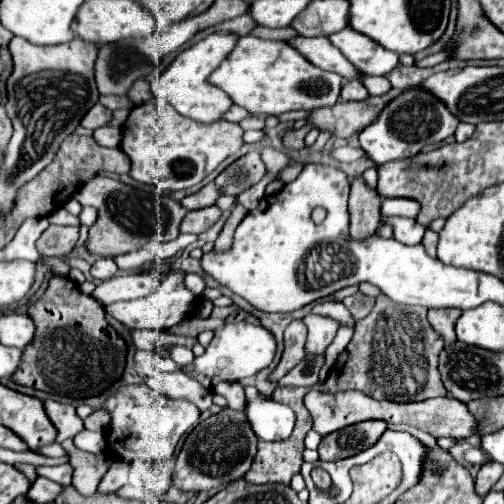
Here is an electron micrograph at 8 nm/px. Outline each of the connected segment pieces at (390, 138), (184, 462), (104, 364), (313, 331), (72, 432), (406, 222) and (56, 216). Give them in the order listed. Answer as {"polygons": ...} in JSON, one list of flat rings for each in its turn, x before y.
{"polygons":[[[408,86,384,106,384,110,378,114,378,120,362,130,360,146,376,166,392,160,408,160,416,156,426,144,438,144,444,138,452,136,456,126,456,116,448,112,448,106,442,100,436,100,436,96,420,86]],[[230,408,220,410,208,420,200,422,184,440,180,454,176,456,176,468,172,476,172,484,186,492,210,490,232,480,242,478,256,454,256,436,244,416,244,412,236,412]],[[52,276,48,290,30,306,28,314,36,324,36,336,24,348,22,364,12,376,16,384,82,400,104,394,122,378,128,344,106,322,104,306,96,298,80,292,70,278]],[[308,314,302,318,306,328,308,328,308,338,306,338,306,356,320,356,324,354,326,346,334,340,338,324,330,318]],[[46,400,44,402,46,414,52,420,52,424,58,430,56,442,64,442,68,438,74,438,78,432,84,430,82,420,76,416,76,408,70,404,60,404,56,400]],[[380,216,380,222,384,226,392,226,394,238,402,244,418,244,426,232,422,224,418,224,412,218,402,218,402,216]],[[60,208,48,216,48,222,50,224,78,224,78,218,68,214,64,208]]]}

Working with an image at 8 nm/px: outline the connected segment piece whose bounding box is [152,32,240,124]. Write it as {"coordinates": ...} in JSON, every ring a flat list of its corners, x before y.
{"coordinates":[[214,32,202,38,200,42,196,42,194,46,182,50,174,58,174,62,166,68,166,72,152,84,154,96,158,100,172,104,182,116,192,118,198,124,214,124,214,122,224,120,224,114,232,108,232,100,228,100,228,94,224,94,214,84,210,86,208,76,222,64,224,56,228,56,232,46,236,46,238,38,240,36,234,32]]}

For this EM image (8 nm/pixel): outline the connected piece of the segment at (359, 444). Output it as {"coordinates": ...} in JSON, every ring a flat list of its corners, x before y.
{"coordinates":[[366,420,360,424,352,424,348,428,336,430,322,438,318,446,320,460,330,462,330,460,350,458,354,454,360,454,372,444,376,444,376,440,380,440,384,430,386,430,386,424,382,420,370,420,370,422]]}

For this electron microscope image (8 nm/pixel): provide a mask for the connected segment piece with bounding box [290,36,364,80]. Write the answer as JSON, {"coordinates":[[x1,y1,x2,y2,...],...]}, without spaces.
{"coordinates":[[298,36,290,44,296,46,298,52,304,58,308,58,314,66,318,66,322,70,336,72,344,80,364,80,360,76,360,72,356,72,356,68,352,68,352,62,346,60,344,54,340,54,338,48,332,46,328,38,304,38,304,36]]}

